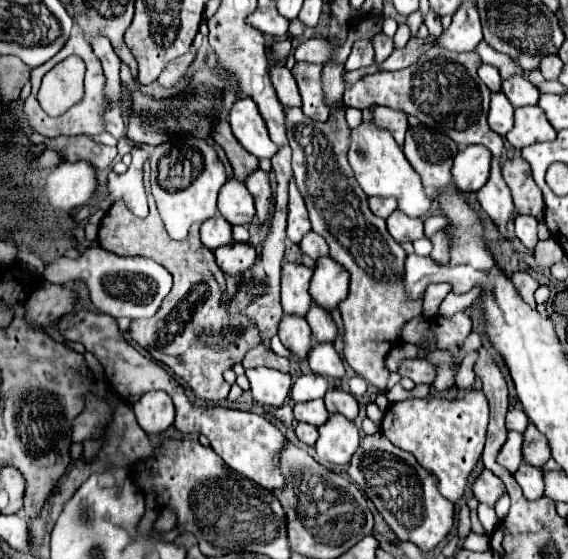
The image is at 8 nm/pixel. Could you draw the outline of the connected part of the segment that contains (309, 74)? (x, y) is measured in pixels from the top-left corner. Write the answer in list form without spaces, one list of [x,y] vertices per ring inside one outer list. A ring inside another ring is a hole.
[[[297,62],[293,66],[293,76],[299,84],[301,100],[303,100],[303,112],[311,120],[317,122],[327,122],[329,118],[329,108],[321,104],[321,64],[311,64],[311,62]]]

